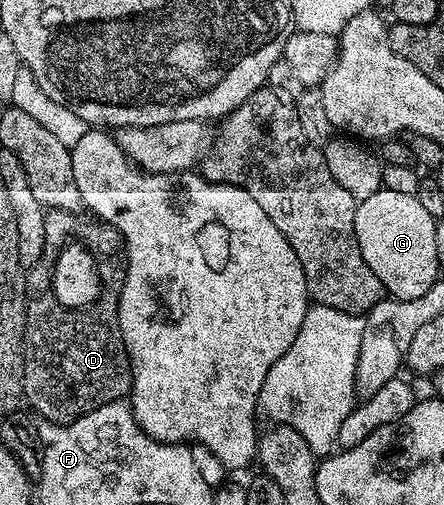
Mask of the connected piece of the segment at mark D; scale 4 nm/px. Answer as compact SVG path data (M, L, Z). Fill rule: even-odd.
M50 209L45 214L43 235L45 246L39 263L28 266L25 275L25 366L23 367L23 397L28 408L42 422L71 422L87 415L96 408L130 396L133 387L133 368L129 365L129 353L125 350L125 337L121 334L117 318L117 298L125 282L126 262L123 260L121 234L111 225L92 216L81 217L80 212ZM89 237L88 248L100 261L102 290L99 298L88 308L65 308L57 301L51 284L51 270L57 257L71 239Z

